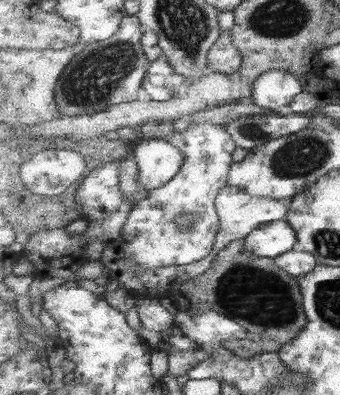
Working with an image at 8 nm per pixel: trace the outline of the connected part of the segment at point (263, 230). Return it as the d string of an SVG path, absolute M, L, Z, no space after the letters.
M285 220L264 224L245 238L246 247L253 253L272 259L290 252L296 243L296 229Z

